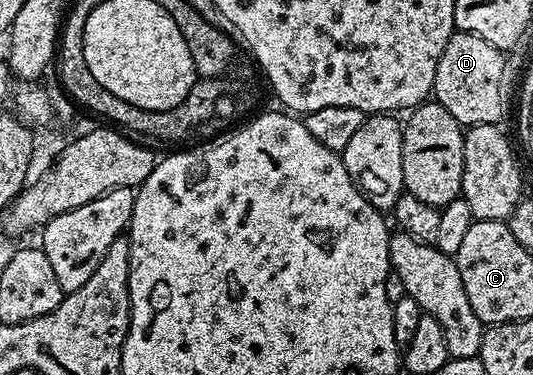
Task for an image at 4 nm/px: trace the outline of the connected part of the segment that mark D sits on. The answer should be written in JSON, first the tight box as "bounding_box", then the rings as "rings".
{"bounding_box":[434,32,513,127],"rings":[[[455,32],[445,43],[445,51],[441,51],[441,63],[437,63],[437,75],[435,76],[434,100],[439,102],[453,119],[457,119],[464,127],[473,125],[499,125],[502,117],[507,113],[507,104],[513,101],[513,85],[511,89],[511,77],[507,74],[508,54],[502,49],[493,47],[485,39],[481,39],[472,33]]]}

